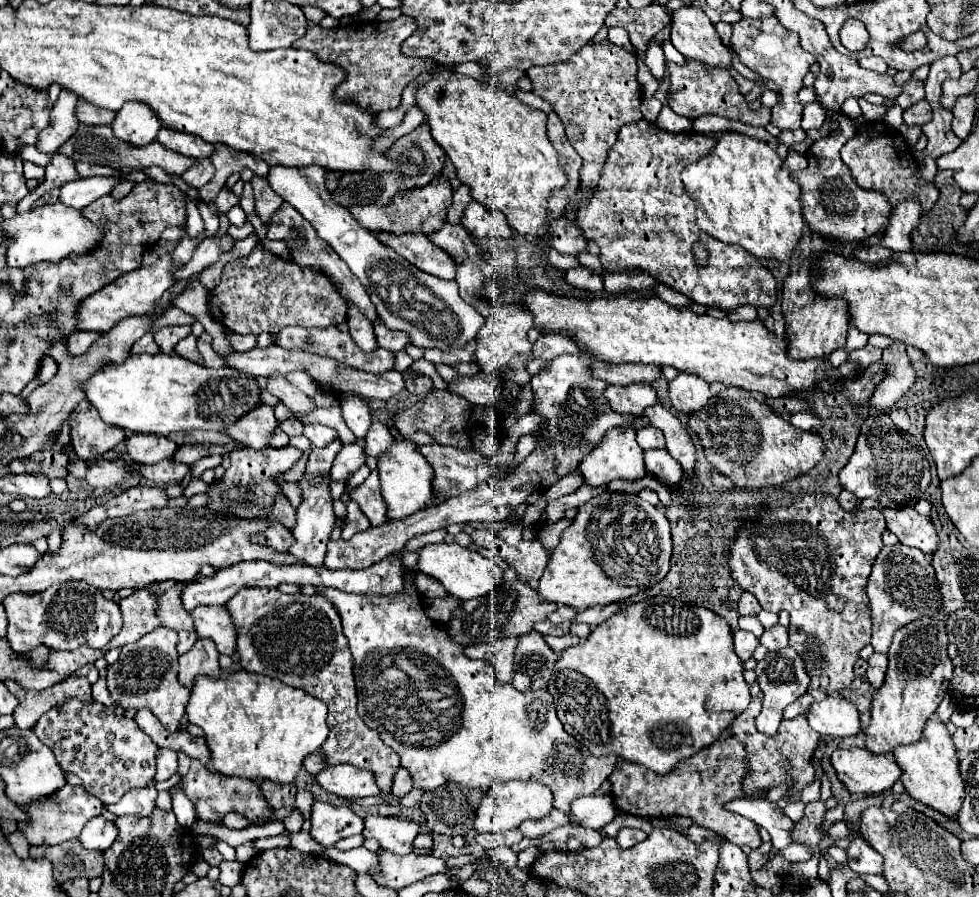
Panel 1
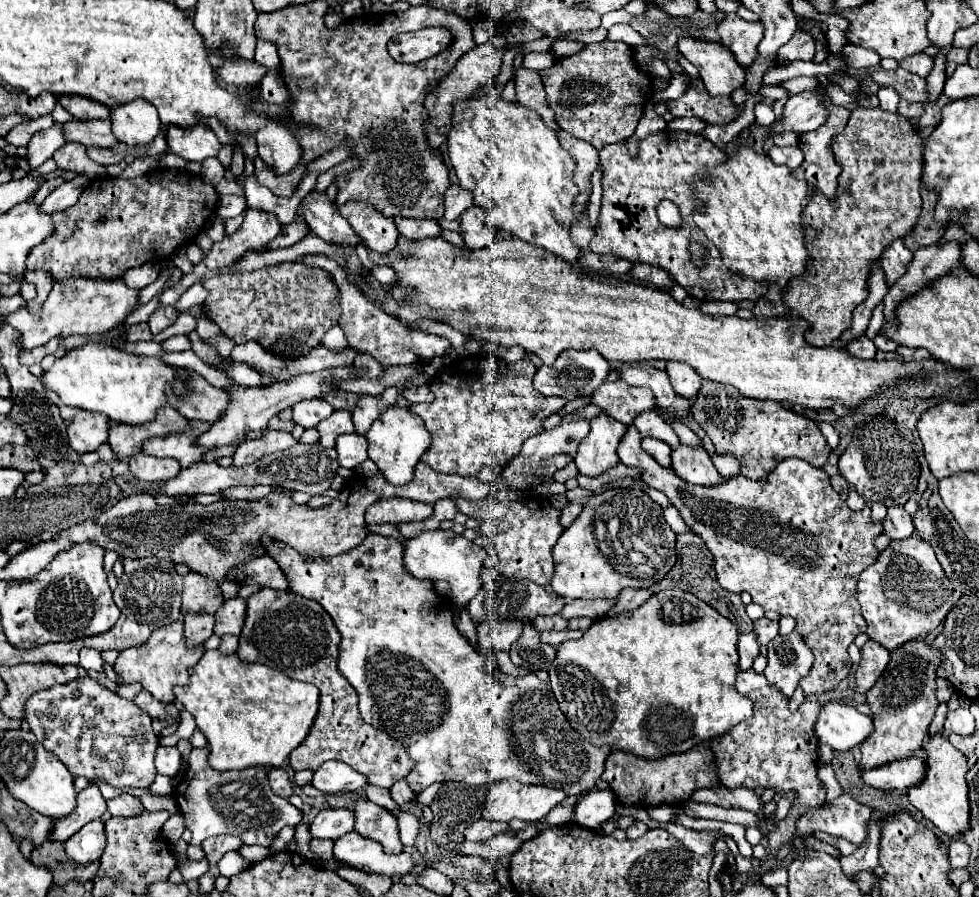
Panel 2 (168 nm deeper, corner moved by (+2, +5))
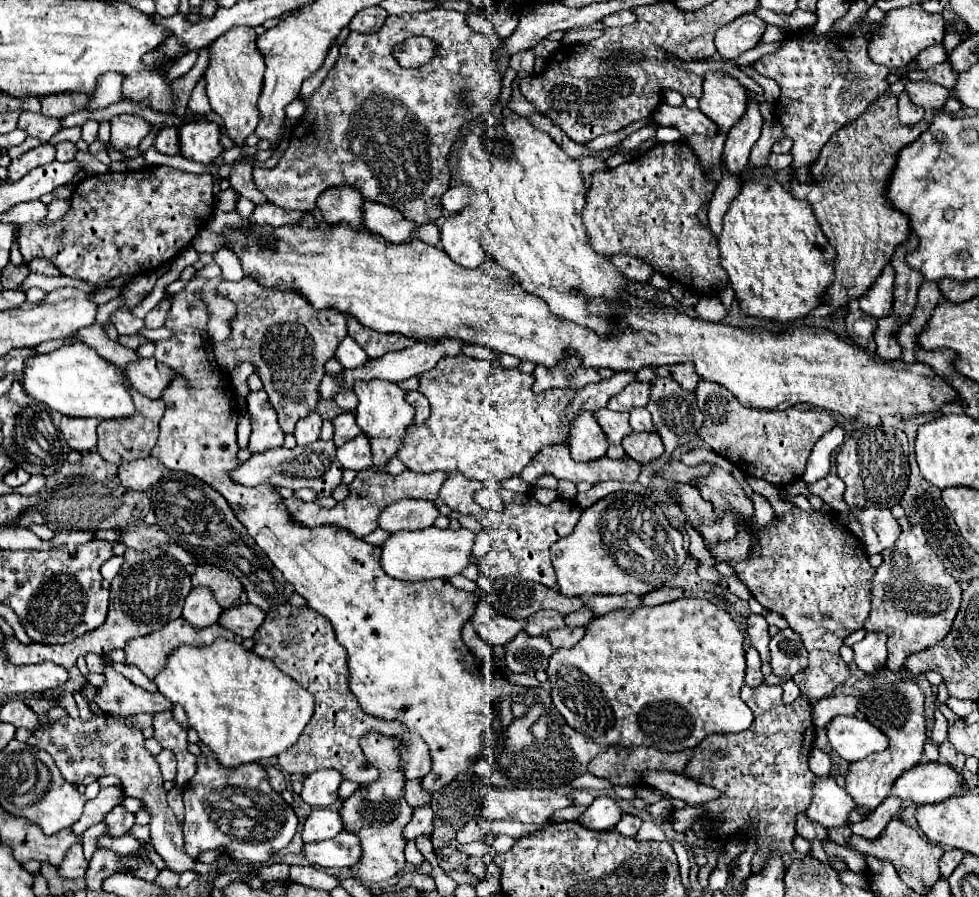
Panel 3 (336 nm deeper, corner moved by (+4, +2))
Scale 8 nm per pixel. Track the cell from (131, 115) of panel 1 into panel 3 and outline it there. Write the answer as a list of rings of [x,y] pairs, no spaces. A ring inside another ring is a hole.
[[[118,115],[112,117],[112,137],[110,143],[116,149],[138,147],[140,141],[154,129],[154,125],[140,115]]]

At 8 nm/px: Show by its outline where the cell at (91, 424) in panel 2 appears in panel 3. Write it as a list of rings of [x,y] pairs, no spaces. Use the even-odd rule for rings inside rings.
[[[62,417],[60,429],[74,451],[90,451],[96,447],[96,419],[76,419],[76,417]]]

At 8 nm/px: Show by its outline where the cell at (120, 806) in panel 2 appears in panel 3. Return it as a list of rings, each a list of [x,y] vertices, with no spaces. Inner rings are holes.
[[[116,805],[116,809],[112,809],[112,813],[108,813],[108,817],[104,819],[108,823],[108,831],[112,837],[120,837],[124,833],[130,831],[130,827],[134,825],[136,815],[126,811],[122,805]]]

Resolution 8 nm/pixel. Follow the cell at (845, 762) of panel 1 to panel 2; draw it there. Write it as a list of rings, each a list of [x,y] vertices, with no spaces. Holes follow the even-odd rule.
[[[910,756],[902,762],[890,762],[890,766],[880,766],[878,770],[866,770],[860,774],[864,782],[878,790],[902,790],[918,786],[926,776],[926,758]]]

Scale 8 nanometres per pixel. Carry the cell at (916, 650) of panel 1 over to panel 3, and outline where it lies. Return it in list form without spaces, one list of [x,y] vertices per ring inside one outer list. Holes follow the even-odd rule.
[[[902,667],[898,673],[884,669],[872,691],[864,697],[862,707],[866,719],[888,737],[888,749],[868,755],[866,759],[854,761],[850,765],[846,775],[846,791],[848,795],[852,795],[858,807],[866,807],[872,813],[890,795],[890,787],[900,777],[900,773],[920,763],[922,747],[926,741],[924,699],[924,691],[912,679],[912,673],[908,673],[906,667]]]

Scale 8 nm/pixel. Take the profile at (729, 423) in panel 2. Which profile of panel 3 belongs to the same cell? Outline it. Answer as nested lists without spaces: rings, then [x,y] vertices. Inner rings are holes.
[[[700,381],[694,393],[704,413],[698,435],[736,467],[776,487],[786,487],[804,475],[814,443],[836,425],[828,411],[798,411],[794,407],[786,411],[748,409],[728,389],[712,381]]]

